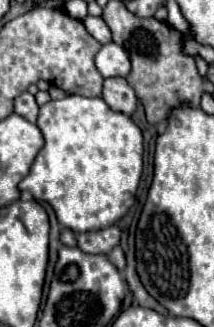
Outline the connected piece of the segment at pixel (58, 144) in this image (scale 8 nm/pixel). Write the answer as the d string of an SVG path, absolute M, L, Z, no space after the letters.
M68 95L60 101L48 101L40 107L38 127L46 139L46 145L34 159L30 173L20 181L20 189L34 195L36 201L48 201L56 211L60 225L72 229L74 233L98 231L100 227L114 225L122 219L136 199L136 189L142 177L142 131L130 119L130 115L112 111L102 97L82 97Z

